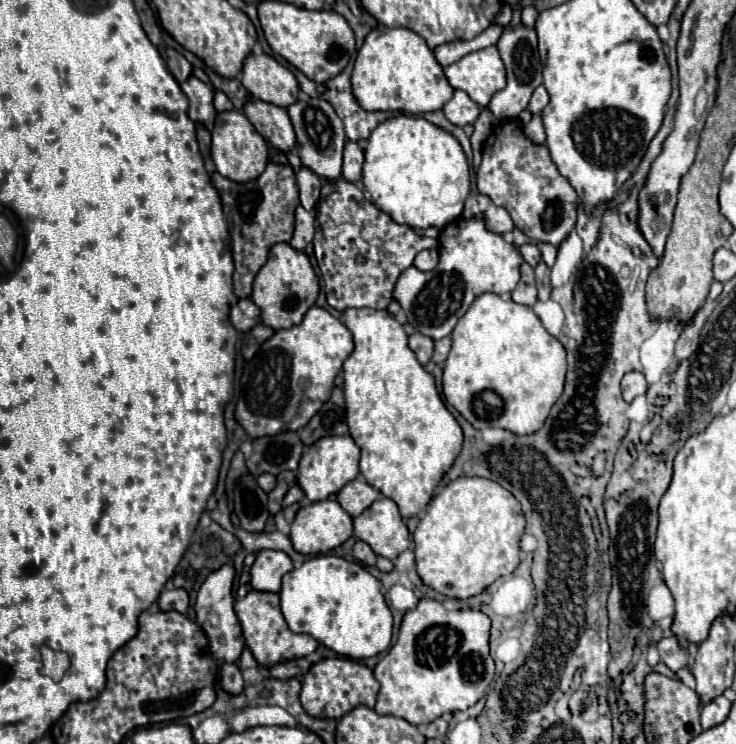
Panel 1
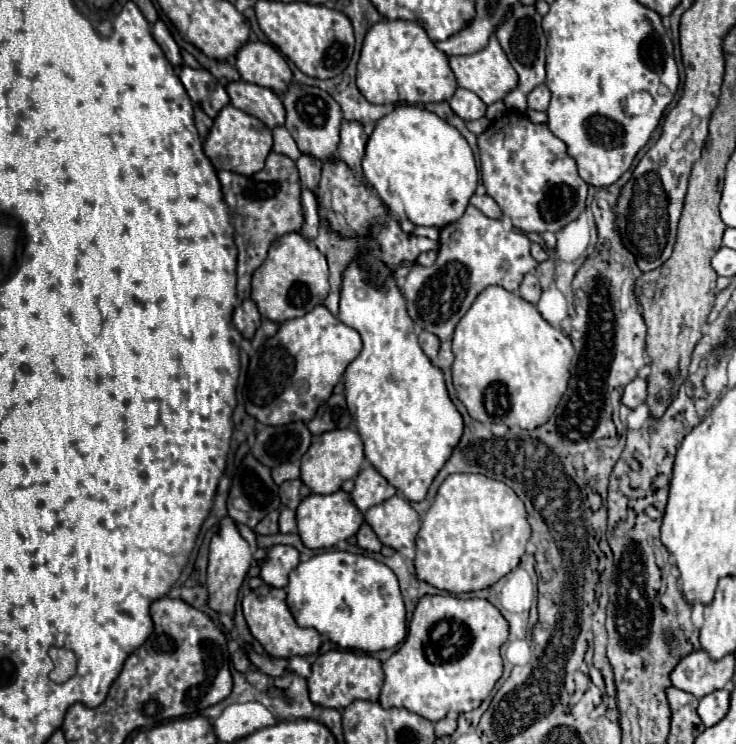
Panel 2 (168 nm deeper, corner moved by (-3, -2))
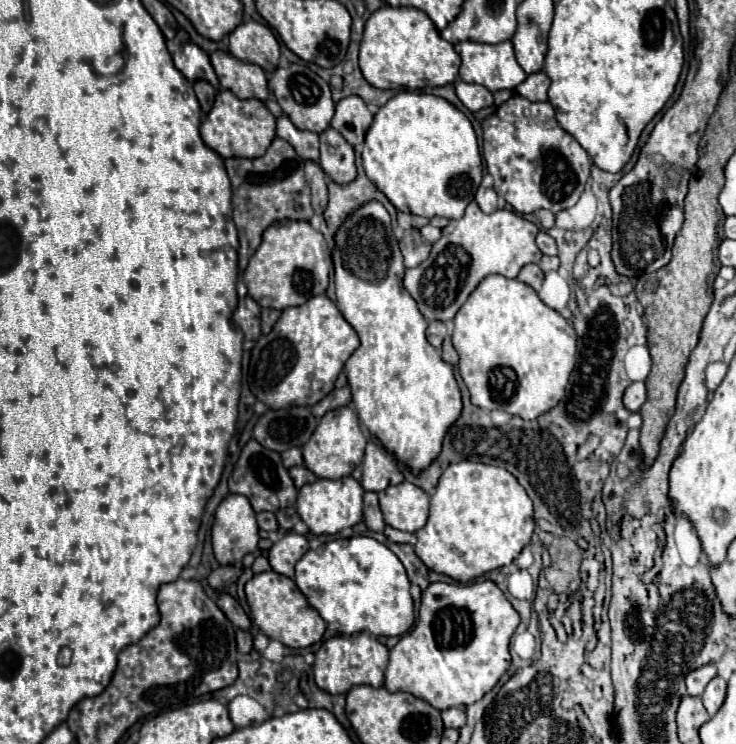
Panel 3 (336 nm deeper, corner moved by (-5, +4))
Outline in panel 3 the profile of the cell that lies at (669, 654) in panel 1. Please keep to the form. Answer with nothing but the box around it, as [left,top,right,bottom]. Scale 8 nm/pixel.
[686,663,718,695]

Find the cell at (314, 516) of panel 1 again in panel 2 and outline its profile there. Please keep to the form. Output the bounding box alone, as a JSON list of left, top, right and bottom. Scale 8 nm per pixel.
[296,489,364,549]

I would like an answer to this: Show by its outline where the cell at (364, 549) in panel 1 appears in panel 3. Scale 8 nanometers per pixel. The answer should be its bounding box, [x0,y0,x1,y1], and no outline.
[364,493,386,533]

